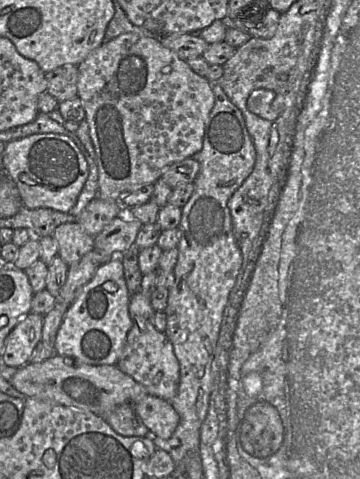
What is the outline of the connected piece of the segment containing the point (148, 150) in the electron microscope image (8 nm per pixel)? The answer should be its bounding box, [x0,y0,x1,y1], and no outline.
[77,33,215,201]

